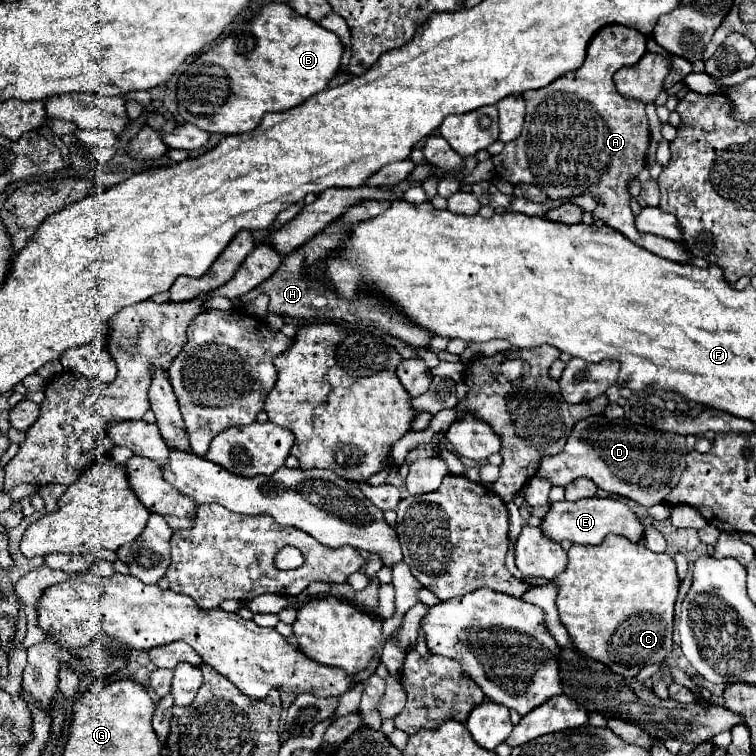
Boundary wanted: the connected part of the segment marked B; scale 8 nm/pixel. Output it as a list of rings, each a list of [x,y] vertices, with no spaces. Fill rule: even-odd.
[[[265,5],[241,31],[221,39],[181,73],[179,115],[209,133],[249,133],[267,111],[291,109],[323,91],[337,75],[341,57],[343,43],[333,31],[291,11],[289,5]]]

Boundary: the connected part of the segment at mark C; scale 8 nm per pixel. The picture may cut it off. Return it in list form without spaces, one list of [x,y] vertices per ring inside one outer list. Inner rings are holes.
[[[607,535],[601,545],[573,545],[569,549],[567,569],[557,575],[553,583],[559,587],[559,619],[583,655],[605,663],[611,671],[623,677],[635,677],[641,667],[661,663],[671,655],[673,605],[681,581],[669,553],[653,553],[643,543],[631,543],[621,535]]]

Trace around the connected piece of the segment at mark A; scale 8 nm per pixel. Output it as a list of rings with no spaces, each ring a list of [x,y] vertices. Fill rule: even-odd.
[[[607,25],[595,33],[595,37],[589,43],[587,49],[587,59],[585,63],[569,73],[553,81],[551,85],[535,91],[525,91],[523,99],[527,103],[527,119],[523,125],[521,135],[505,143],[505,149],[499,155],[493,155],[491,161],[495,165],[495,175],[499,179],[505,179],[513,185],[517,183],[529,183],[537,185],[543,189],[551,199],[561,199],[561,197],[571,197],[571,195],[593,195],[597,199],[597,209],[593,211],[593,217],[603,221],[605,225],[621,231],[625,237],[629,237],[633,243],[641,245],[643,249],[669,259],[677,263],[689,263],[687,251],[663,237],[657,235],[647,235],[637,231],[635,227],[635,215],[629,207],[631,195],[629,195],[629,183],[639,175],[639,171],[645,167],[647,159],[647,149],[651,143],[651,131],[645,115],[645,103],[639,103],[639,99],[623,99],[619,91],[615,89],[613,83],[613,73],[619,67],[637,63],[643,53],[647,51],[645,47],[645,35],[641,35],[635,29],[621,27],[621,25]]]

